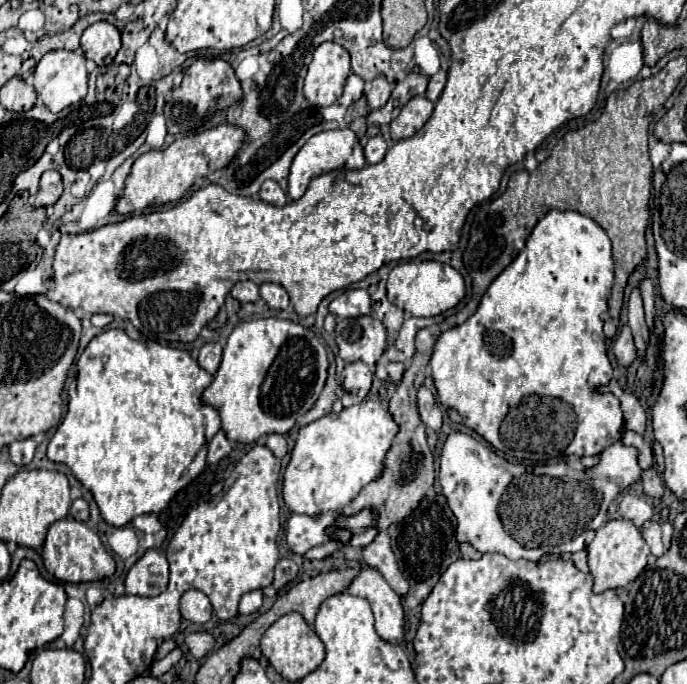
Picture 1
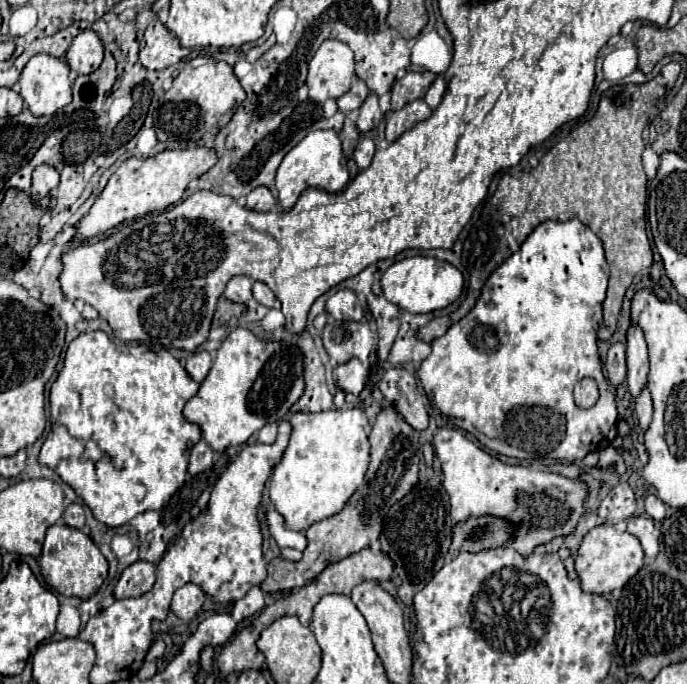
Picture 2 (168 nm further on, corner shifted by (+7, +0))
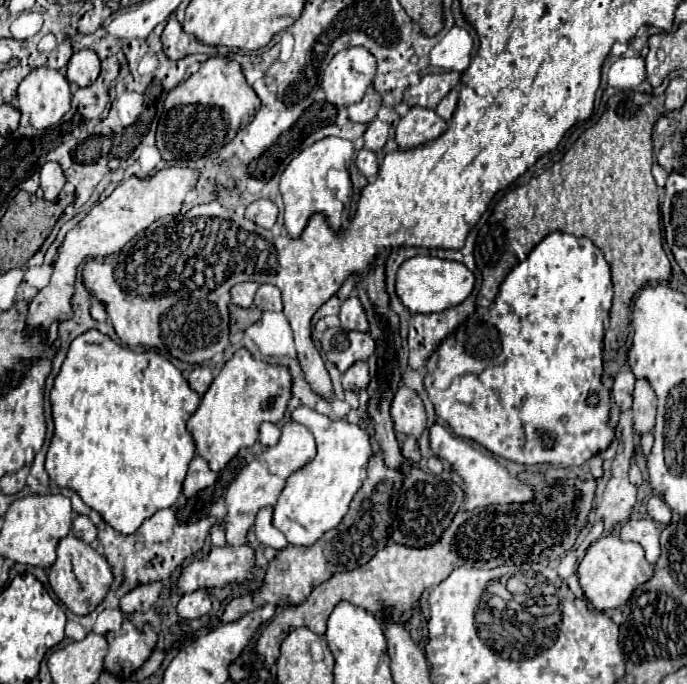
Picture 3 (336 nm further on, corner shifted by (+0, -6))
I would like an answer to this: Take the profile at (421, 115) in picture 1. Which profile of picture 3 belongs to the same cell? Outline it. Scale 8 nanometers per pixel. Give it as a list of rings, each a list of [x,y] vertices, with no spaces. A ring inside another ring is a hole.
[[[410,107],[396,127],[396,143],[400,149],[414,149],[438,139],[446,127],[448,123],[432,109]]]

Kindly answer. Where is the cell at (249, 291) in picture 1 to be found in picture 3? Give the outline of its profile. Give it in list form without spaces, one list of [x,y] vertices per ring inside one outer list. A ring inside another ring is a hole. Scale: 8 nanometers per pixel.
[[[238,283],[238,285],[234,285],[230,289],[232,303],[238,305],[238,307],[250,307],[256,289],[258,289],[258,283]]]

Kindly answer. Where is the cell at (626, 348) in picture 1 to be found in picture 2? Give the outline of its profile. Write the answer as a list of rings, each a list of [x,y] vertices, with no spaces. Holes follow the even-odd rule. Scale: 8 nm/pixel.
[[[617,341],[617,343],[613,343],[609,347],[607,361],[605,361],[605,369],[607,369],[609,381],[615,387],[625,381],[625,375],[627,375],[627,367],[625,367],[625,343]]]

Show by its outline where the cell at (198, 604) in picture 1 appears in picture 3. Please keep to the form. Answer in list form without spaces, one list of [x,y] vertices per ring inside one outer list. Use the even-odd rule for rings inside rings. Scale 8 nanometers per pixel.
[[[196,589],[178,601],[178,615],[182,619],[198,619],[206,615],[210,609],[212,609],[212,599],[206,589]]]

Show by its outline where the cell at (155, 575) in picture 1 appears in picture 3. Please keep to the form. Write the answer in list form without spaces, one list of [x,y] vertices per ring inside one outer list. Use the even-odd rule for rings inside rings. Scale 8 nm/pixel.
[[[152,583],[152,585],[138,585],[136,589],[132,589],[130,593],[126,593],[120,599],[120,611],[124,615],[130,615],[134,611],[142,611],[146,613],[160,597],[160,583]]]

